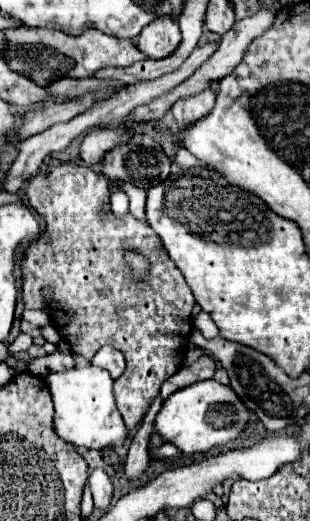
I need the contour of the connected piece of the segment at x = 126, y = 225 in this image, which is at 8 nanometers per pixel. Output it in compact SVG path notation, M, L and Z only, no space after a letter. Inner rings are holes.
M58 164L46 176L38 174L28 180L26 196L30 206L42 216L44 230L40 232L40 238L34 238L24 252L22 302L26 308L46 312L52 320L62 320L64 316L66 322L58 322L58 332L62 338L66 338L70 350L82 356L86 362L90 362L98 348L106 344L124 354L126 372L116 380L114 398L126 428L134 430L142 422L150 402L158 396L162 382L168 380L186 358L188 338L192 332L192 306L196 304L192 290L164 250L160 236L152 232L146 222L136 220L130 212L120 218L112 214L108 180L92 168L80 164ZM124 250L140 250L140 254L146 254L150 268L144 282L132 282L132 278L128 278L128 266L124 266ZM46 286L52 288L50 298L42 296L42 290Z

